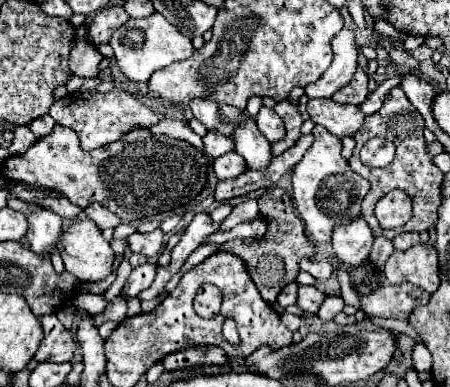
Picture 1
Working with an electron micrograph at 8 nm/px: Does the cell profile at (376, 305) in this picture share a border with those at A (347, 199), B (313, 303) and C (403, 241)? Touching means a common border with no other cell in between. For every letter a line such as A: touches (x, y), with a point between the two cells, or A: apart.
A: apart
B: apart
C: apart

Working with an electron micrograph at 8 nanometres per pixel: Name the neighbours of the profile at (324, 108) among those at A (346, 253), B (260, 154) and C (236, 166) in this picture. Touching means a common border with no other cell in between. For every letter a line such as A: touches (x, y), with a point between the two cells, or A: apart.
A: apart
B: apart
C: apart

